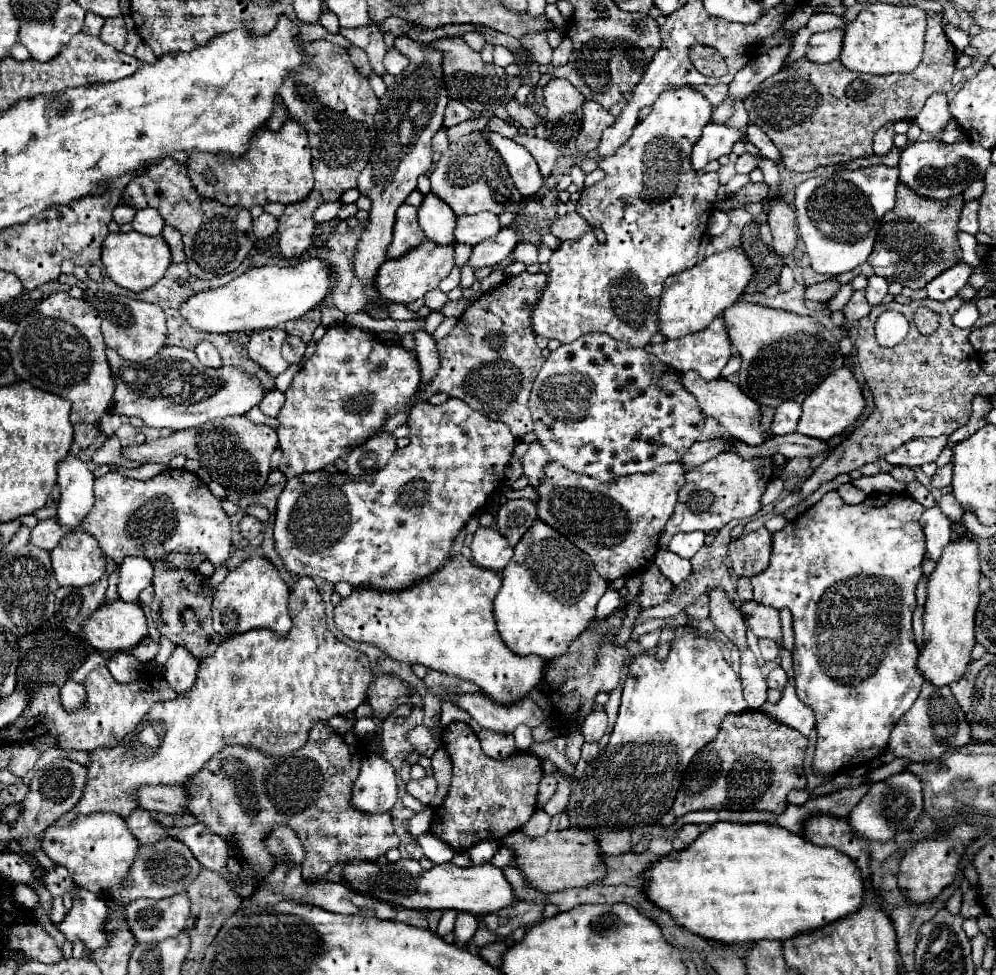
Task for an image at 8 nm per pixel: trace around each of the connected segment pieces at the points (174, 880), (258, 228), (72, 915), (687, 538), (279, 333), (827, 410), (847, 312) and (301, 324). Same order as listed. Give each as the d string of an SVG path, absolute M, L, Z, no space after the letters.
M166 838L152 846L140 846L134 866L128 872L122 888L112 890L112 900L120 904L128 904L136 898L160 900L160 898L170 898L174 894L182 894L186 892L186 886L190 886L196 880L196 874L200 874L200 870L202 870L200 862L190 854L188 846L184 846L176 838Z
M264 212L262 216L258 216L258 218L254 220L254 226L252 226L256 238L268 238L270 234L276 232L276 228L278 228L278 220L276 220L274 216L266 214L266 212Z
M80 888L74 896L72 910L56 926L66 936L66 940L72 944L78 940L88 952L94 952L108 946L110 942L110 932L106 930L108 912L110 910L100 896Z
M680 532L670 540L670 550L680 558L692 558L704 544L704 532Z
M276 328L276 330L252 332L250 342L248 342L250 360L262 366L272 378L282 374L290 366L280 354L284 338L286 338L286 332L282 328Z
M840 368L836 372L832 372L802 404L802 416L798 422L798 432L812 436L812 438L822 438L822 440L830 440L832 436L838 436L850 428L856 426L858 416L862 414L862 410L866 408L864 402L864 394L862 388L858 384L858 380L854 378L854 374L848 368Z
M856 290L850 298L850 302L844 306L842 314L844 314L844 320L846 320L846 328L852 328L858 320L862 320L864 316L868 316L872 310L872 306L866 302L864 298L864 290Z
M312 310L312 314L304 314L304 318L296 318L296 320L288 322L288 326L284 326L284 330L288 334L302 338L304 342L310 342L318 324L320 324L320 310Z

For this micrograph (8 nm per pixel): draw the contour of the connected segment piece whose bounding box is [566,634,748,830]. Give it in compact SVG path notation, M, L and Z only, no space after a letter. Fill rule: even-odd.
M686 634L670 648L664 662L646 654L636 656L624 682L622 704L610 742L606 750L602 750L586 766L584 776L572 784L572 794L566 808L570 826L580 830L600 830L602 826L636 830L640 826L660 824L664 814L672 808L682 772L694 754L716 738L720 724L728 714L740 714L744 710L748 710L748 704L742 696L742 682L732 666L722 658L722 652L714 640Z

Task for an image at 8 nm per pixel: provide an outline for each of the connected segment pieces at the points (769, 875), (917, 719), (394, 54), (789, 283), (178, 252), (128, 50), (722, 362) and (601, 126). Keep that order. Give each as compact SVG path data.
M716 822L712 824L706 832L700 834L700 838L696 838L696 842L692 842L692 846L688 850L678 852L676 858L660 858L658 862L654 862L648 870L646 876L650 878L650 886L646 888L648 898L660 906L662 910L670 912L672 918L684 926L686 930L690 930L696 936L702 936L706 940L716 940L722 944L734 944L734 942L758 942L758 940L788 940L794 938L798 934L804 932L812 932L816 928L822 928L826 924L832 924L834 920L840 920L852 912L856 912L862 906L862 894L866 890L864 886L864 878L860 874L860 868L842 852L838 852L836 848L822 848L816 846L812 842L808 842L804 836L794 834L778 824L766 824L766 822L758 822L758 824L732 824L732 822Z
M924 682L918 700L914 706L896 722L892 734L890 734L890 744L888 748L896 756L904 756L912 762L928 762L940 758L944 752L960 748L972 740L970 736L970 726L960 710L958 702L954 700L952 692L948 686L932 686L932 682Z
M390 50L384 58L384 66L386 66L386 72L392 74L392 76L398 76L406 66L408 66L408 58L402 56L398 50Z
M784 266L780 274L780 280L778 281L780 291L786 292L790 290L795 284L794 278L792 269L789 266Z
M164 226L162 230L162 238L168 242L170 252L172 252L172 262L184 262L184 246L182 246L182 234L172 228L172 226Z
M136 29L129 30L128 38L127 38L127 43L126 43L126 46L124 46L122 51L125 54L133 56L137 46L139 45L139 43L141 41L142 41L142 39L140 38L140 36L137 33Z
M718 316L708 328L700 330L700 332L694 332L694 334L688 334L688 336L682 336L680 340L666 340L662 344L648 344L646 350L650 354L654 354L656 358L660 358L664 364L676 368L678 372L696 372L700 374L704 380L718 380L722 376L722 370L724 366L728 364L730 356L732 356L732 344L730 344L730 338L728 338L728 330L724 326L724 318Z
M584 102L584 120L580 134L576 138L576 150L582 154L588 154L598 148L602 132L608 128L608 124L614 122L614 116L604 110L596 102Z

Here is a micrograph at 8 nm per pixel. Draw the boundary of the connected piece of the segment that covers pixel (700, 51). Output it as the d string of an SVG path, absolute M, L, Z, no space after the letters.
M695 43L690 48L690 58L696 70L702 72L704 76L724 76L726 74L726 62L720 58L720 54L714 48Z

